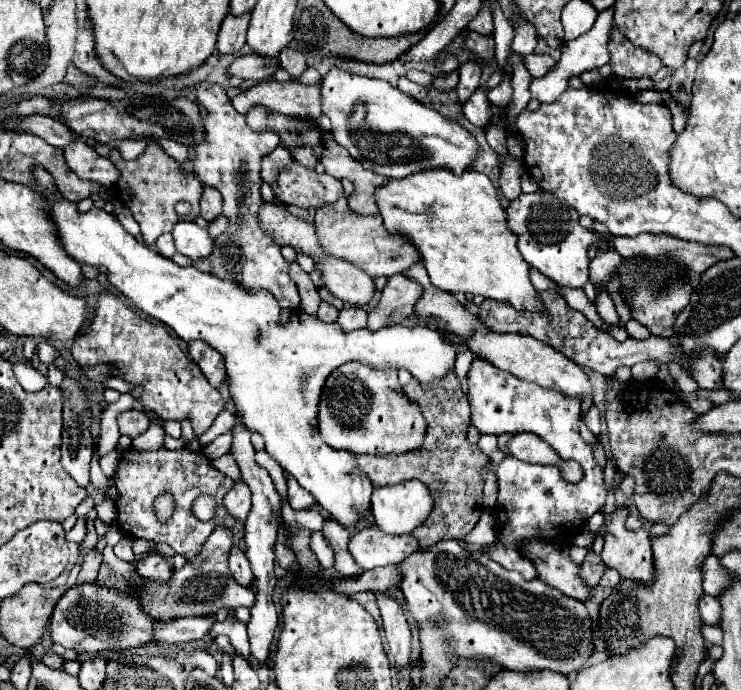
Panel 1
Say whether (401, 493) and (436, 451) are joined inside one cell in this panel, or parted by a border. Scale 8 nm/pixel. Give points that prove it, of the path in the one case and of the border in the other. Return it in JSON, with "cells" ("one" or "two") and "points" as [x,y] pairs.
{"cells":"two","points":[[375,487],[400,484],[400,481],[416,478],[427,485],[434,498]]}

